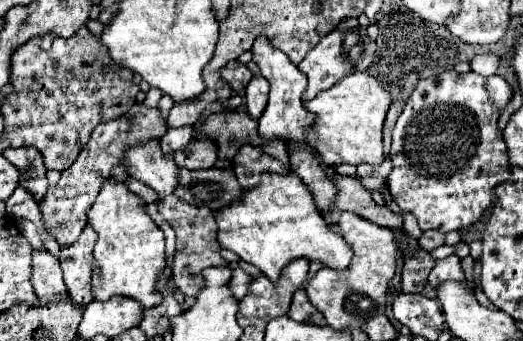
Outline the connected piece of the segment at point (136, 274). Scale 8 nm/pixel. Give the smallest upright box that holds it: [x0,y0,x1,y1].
[87,178,165,310]

